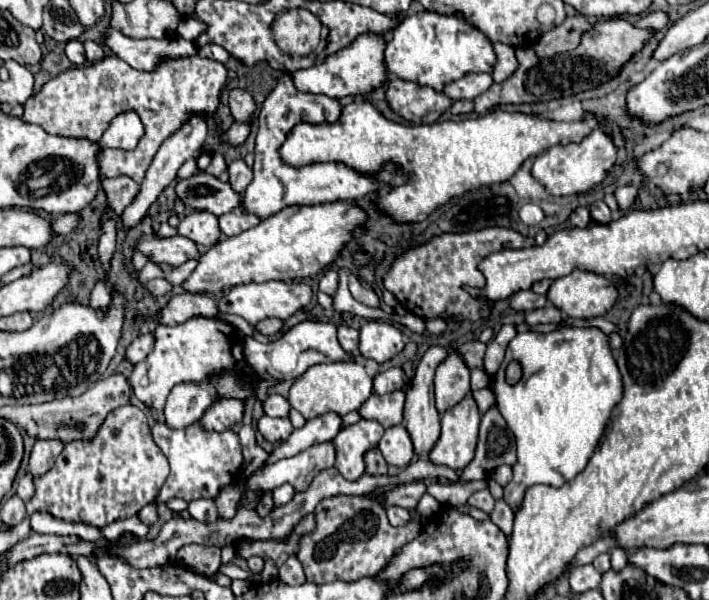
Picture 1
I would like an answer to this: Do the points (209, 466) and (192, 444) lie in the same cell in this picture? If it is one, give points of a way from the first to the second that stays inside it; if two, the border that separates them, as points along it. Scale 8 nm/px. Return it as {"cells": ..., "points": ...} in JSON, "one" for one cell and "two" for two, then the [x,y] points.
{"cells":"one","points":[[202,455]]}

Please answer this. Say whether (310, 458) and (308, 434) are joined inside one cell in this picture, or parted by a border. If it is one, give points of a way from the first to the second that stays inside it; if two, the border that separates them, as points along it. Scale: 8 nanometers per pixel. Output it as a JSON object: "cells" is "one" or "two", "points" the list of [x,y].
{"cells":"two","points":[[263,467],[281,461],[281,459],[295,457],[296,454],[302,453],[305,449],[310,449],[313,445],[329,441],[333,442]]}

